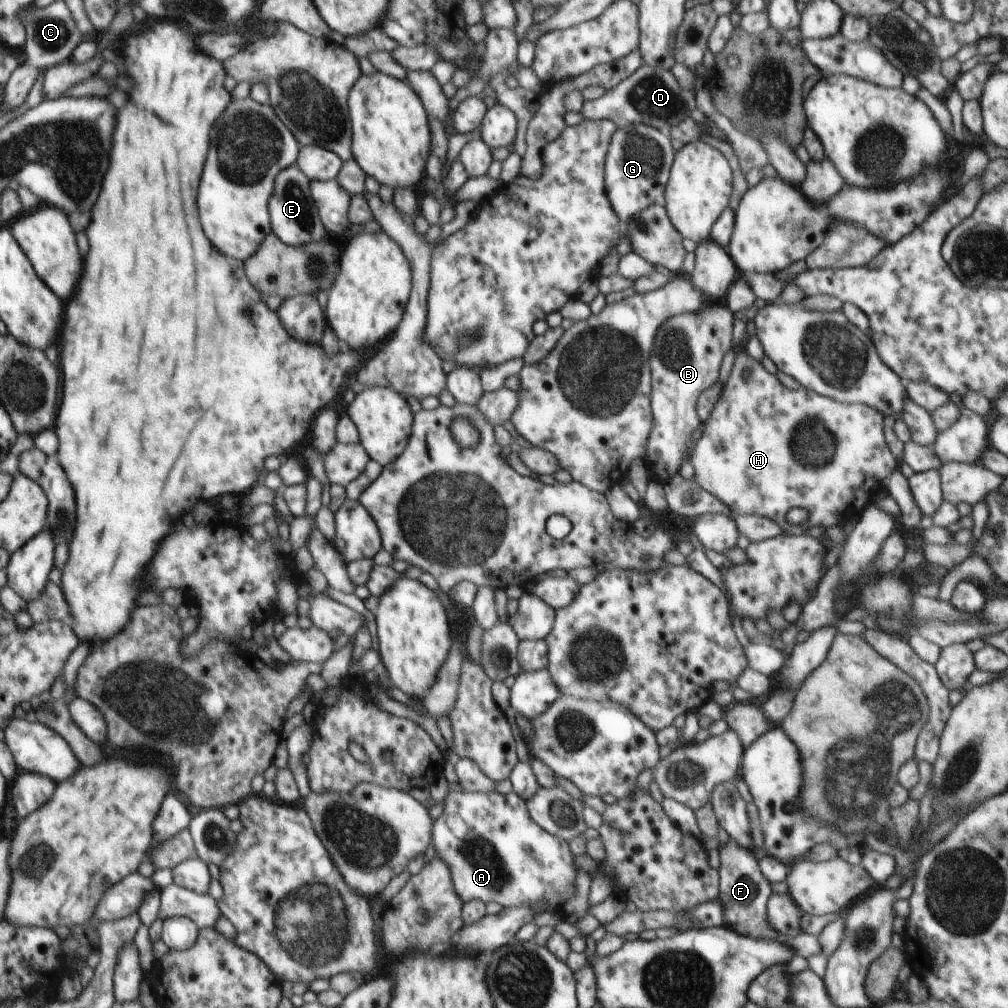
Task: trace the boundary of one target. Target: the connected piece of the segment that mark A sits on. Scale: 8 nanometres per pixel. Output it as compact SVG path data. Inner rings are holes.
M450 791L444 800L445 808L444 813L434 821L432 827L432 844L437 852L437 855L448 865L451 872L451 879L453 882L453 889L460 897L463 903L478 899L484 901L486 904L489 902L497 902L503 908L508 907L539 907L542 911L556 912L560 914L561 908L575 895L576 890L576 875L577 866L575 865L575 854L569 847L569 841L559 839L557 836L546 832L541 826L532 820L526 801L514 791L508 794L500 794L498 791L486 792L467 792L460 793Z

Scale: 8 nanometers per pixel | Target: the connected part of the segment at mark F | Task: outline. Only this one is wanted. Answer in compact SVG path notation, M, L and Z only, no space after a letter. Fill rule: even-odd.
M730 839L727 846L719 848L721 866L719 870L719 895L717 901L723 910L723 924L739 935L755 939L776 939L787 947L790 947L796 955L810 957L820 955L823 948L820 939L816 935L800 933L795 937L787 937L785 934L776 932L769 923L767 904L773 893L762 872L760 872L759 861L753 854L742 848L735 840Z

